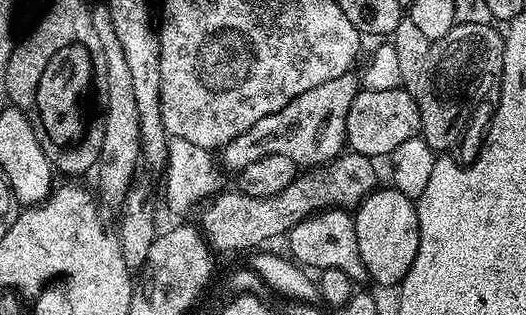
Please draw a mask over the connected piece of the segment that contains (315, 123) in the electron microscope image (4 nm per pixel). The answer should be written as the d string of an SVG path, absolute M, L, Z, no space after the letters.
M354 73L337 76L308 89L295 100L284 105L279 112L263 116L235 139L229 141L220 151L224 164L239 172L251 164L261 160L263 156L287 156L298 166L312 168L333 161L344 151L346 145L347 112L359 89L359 80Z

